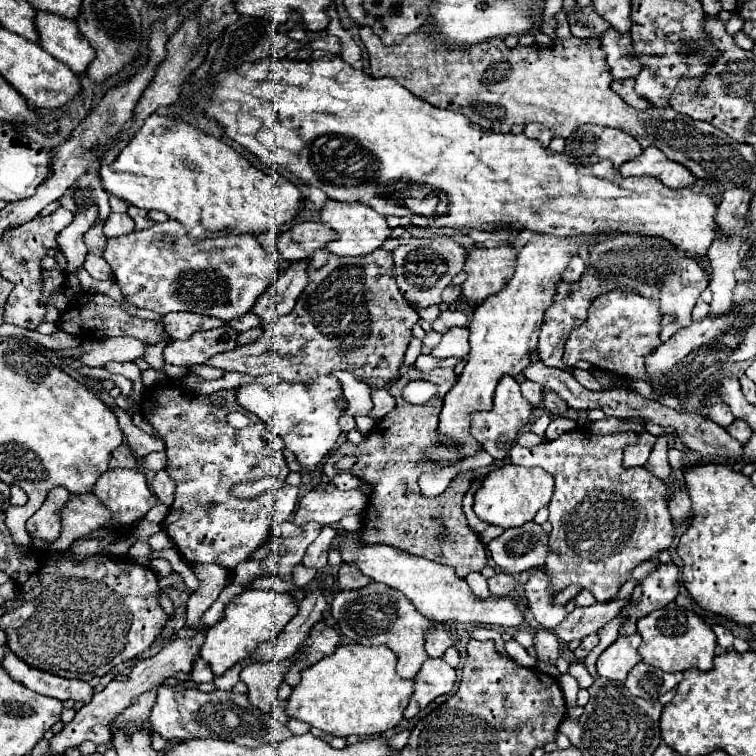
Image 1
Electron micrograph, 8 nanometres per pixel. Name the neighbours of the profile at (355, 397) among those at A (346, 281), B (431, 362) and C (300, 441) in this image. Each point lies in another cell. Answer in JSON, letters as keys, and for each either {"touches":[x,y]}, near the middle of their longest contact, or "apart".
{"A":{"touches":[356,375]},"B":"apart","C":{"touches":[342,391]}}

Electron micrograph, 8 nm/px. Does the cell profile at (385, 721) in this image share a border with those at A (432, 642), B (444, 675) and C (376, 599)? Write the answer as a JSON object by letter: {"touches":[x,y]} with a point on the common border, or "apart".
{"A":"apart","B":{"touches":[409,699]},"C":{"touches":[386,647]}}

